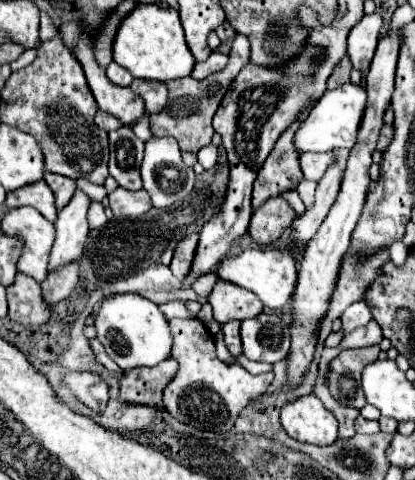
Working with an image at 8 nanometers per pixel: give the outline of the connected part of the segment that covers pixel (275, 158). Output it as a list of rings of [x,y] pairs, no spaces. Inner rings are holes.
[[[300,118],[292,124],[292,128],[284,130],[282,138],[272,148],[272,154],[260,168],[252,190],[252,208],[262,206],[272,196],[280,196],[286,190],[294,190],[302,180],[298,154],[296,150],[292,150],[292,134],[296,132],[298,124]]]

